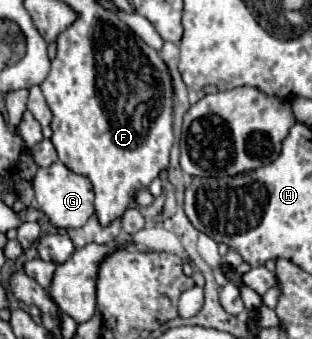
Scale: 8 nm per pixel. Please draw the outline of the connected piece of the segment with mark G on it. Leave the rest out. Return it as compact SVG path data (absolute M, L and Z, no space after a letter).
M55 162L55 164L47 166L47 168L39 168L35 178L33 178L33 190L35 190L39 210L57 228L79 228L95 212L95 206L93 206L95 196L93 196L91 180L87 176L71 172L61 162Z

